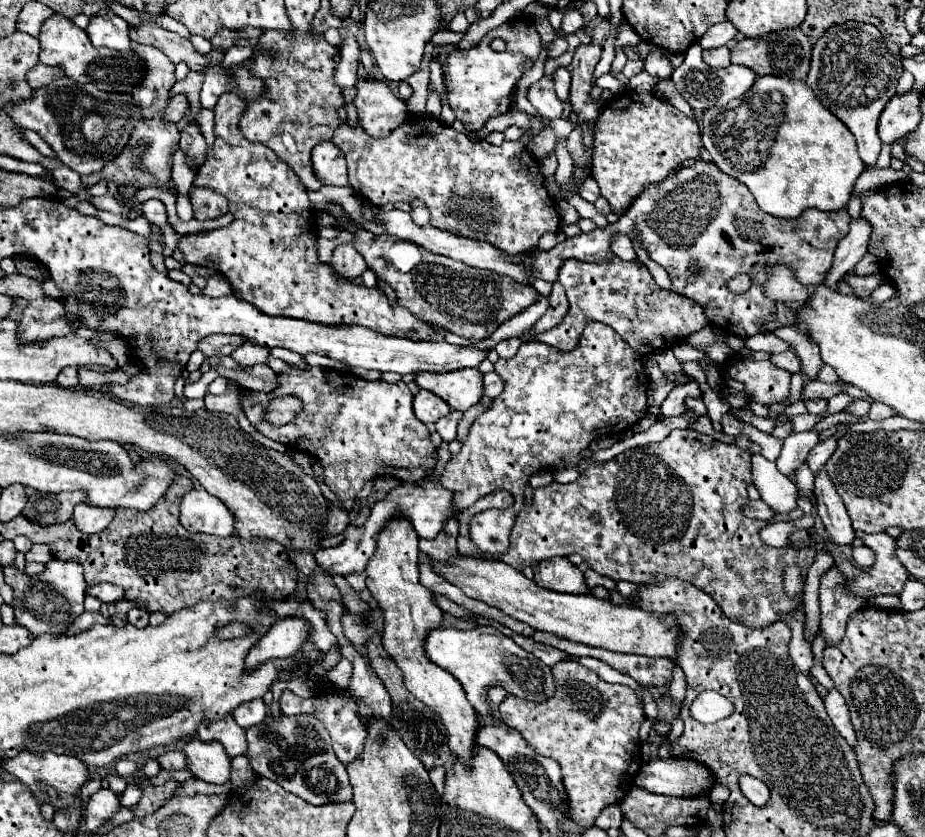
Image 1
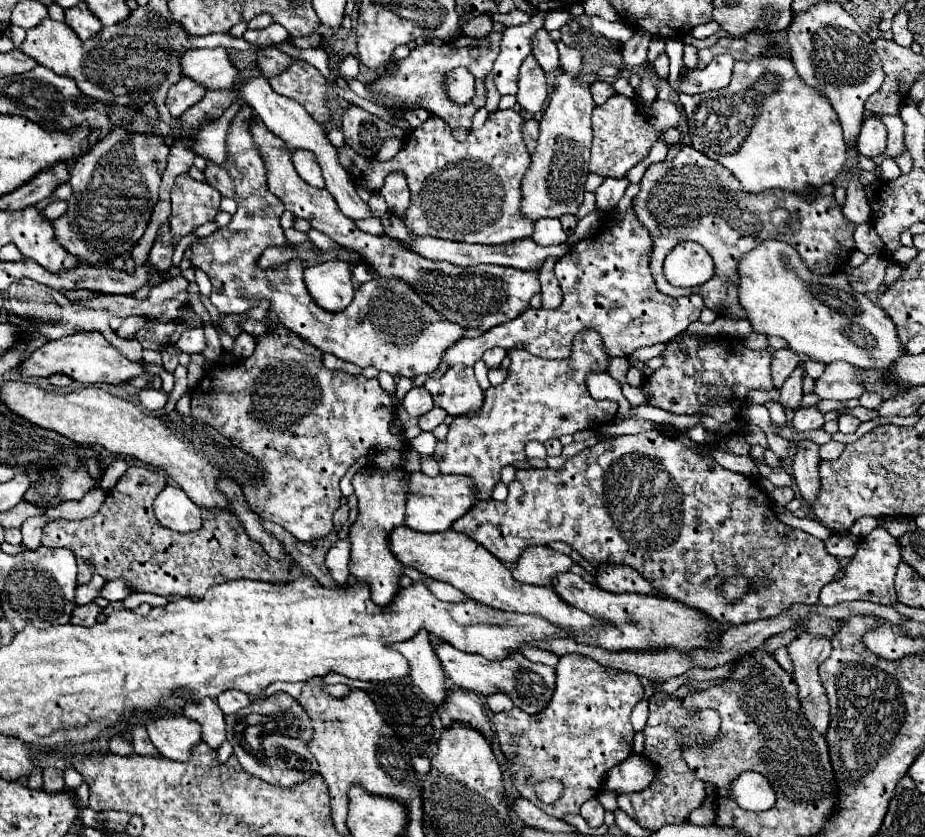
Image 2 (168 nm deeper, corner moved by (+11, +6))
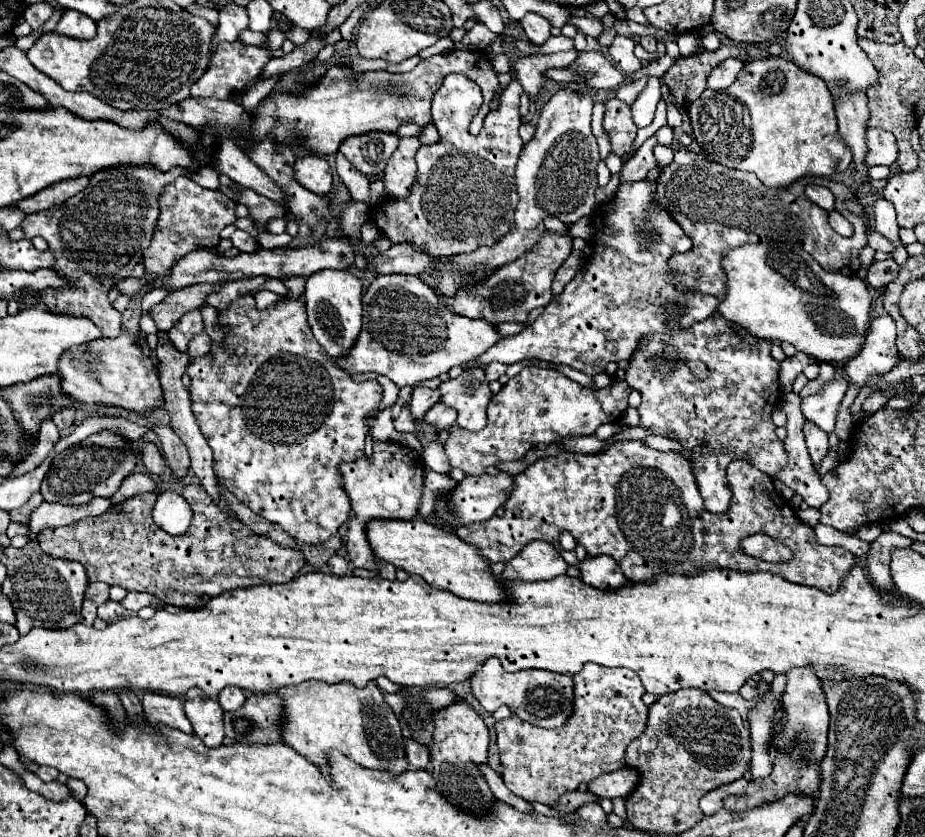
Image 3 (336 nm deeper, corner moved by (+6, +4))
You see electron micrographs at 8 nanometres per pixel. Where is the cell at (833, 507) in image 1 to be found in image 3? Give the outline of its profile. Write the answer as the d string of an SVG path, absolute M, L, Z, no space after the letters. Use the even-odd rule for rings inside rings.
M806 421L804 425L804 437L806 437L806 445L808 445L808 451L810 451L810 457L812 457L812 463L816 469L820 469L820 463L824 459L824 455L828 453L828 433L822 431L820 427L816 427L814 423Z

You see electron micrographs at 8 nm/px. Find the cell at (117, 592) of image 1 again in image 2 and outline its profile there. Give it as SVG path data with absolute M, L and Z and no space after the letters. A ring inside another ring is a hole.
M117 579L117 581L109 581L109 583L105 583L105 587L101 589L101 597L105 597L107 601L123 601L127 595L131 595L133 593L133 587L127 583L127 581L121 581L121 579Z

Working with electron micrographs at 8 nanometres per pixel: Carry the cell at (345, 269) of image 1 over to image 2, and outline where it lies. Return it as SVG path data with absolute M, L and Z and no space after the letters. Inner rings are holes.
M345 261L313 265L303 271L303 279L313 301L329 313L339 313L353 301L351 265L345 265Z

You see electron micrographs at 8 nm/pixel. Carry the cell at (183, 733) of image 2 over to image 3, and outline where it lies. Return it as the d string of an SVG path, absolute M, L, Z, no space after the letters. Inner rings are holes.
M142 693L140 695L142 707L144 707L144 715L146 721L152 727L174 727L180 729L184 733L194 733L190 721L184 715L182 709L182 701L178 697L168 697L168 695L160 695L160 693Z

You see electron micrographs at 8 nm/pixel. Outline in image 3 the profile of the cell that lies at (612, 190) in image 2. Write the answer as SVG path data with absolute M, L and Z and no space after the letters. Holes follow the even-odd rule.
M656 135L650 137L650 139L636 151L636 155L624 163L622 173L620 173L620 183L640 181L640 179L646 177L646 173L648 173L650 169L656 167L656 159L654 159L654 153L652 153L654 145L656 145Z

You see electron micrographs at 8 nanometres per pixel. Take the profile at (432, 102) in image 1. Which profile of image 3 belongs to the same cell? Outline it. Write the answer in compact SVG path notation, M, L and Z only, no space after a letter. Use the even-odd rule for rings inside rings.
M428 123L426 127L422 127L420 141L422 141L422 145L428 145L428 143L436 143L438 141L438 131L436 131L434 123Z

